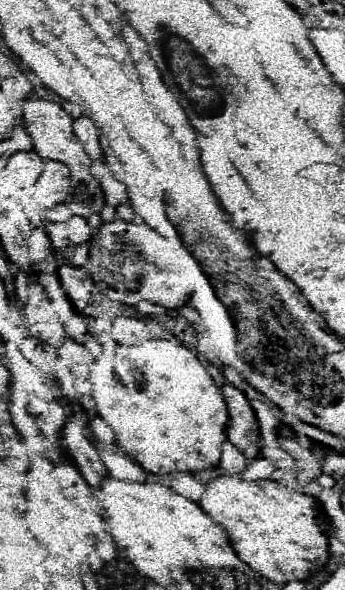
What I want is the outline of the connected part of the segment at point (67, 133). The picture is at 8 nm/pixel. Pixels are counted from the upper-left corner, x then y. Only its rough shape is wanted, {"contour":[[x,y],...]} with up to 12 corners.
{"contour":[[26,98],[22,122],[40,158],[70,168],[72,214],[100,212],[104,194],[72,118]]}

